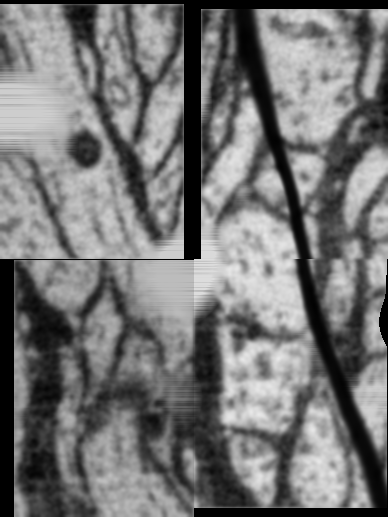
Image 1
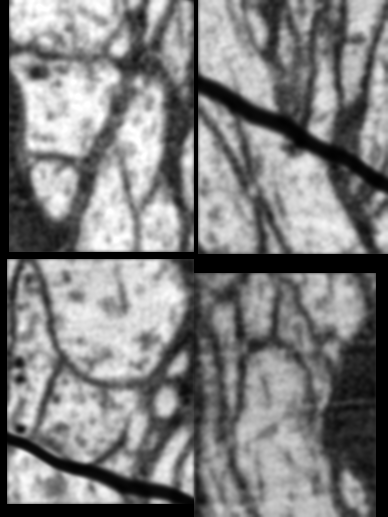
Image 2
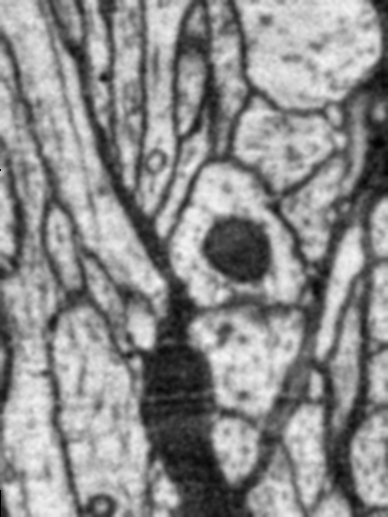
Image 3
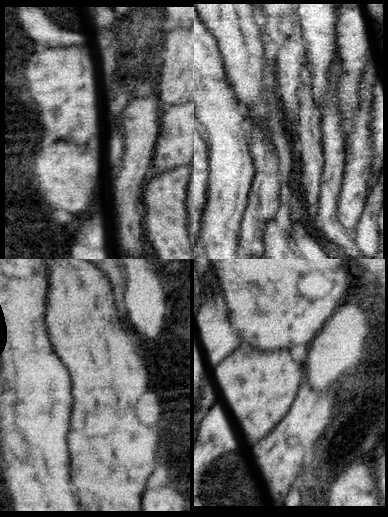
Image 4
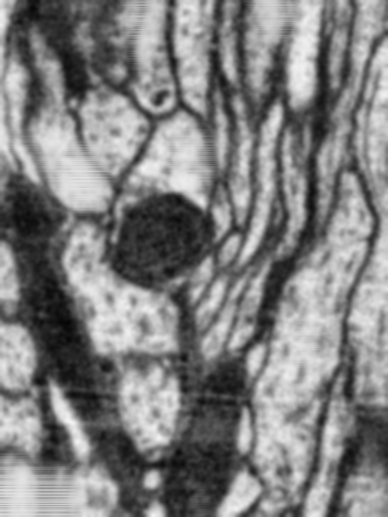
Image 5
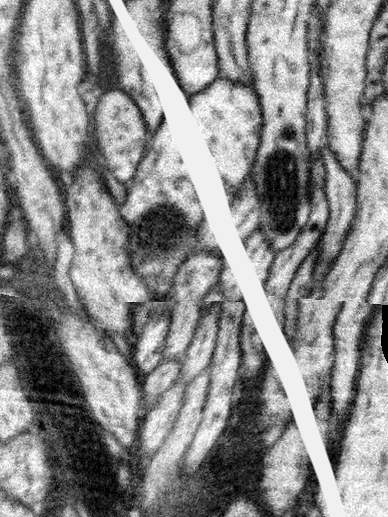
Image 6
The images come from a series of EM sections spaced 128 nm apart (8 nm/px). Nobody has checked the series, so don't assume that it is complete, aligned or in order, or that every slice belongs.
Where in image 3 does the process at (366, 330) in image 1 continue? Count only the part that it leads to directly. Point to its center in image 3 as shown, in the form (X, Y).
(384, 369)

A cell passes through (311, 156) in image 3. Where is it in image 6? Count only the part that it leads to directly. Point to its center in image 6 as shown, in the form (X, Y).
(121, 136)

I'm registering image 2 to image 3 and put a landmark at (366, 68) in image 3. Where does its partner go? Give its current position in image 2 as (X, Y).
(167, 323)

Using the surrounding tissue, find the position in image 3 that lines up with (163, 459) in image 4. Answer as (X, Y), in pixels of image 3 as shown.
(160, 458)

